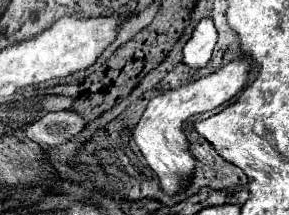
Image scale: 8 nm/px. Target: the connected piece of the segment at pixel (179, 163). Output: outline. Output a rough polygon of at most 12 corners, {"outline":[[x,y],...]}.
{"outline":[[231,60],[151,98],[133,128],[165,194],[183,190],[195,158],[183,132],[247,84]]}

